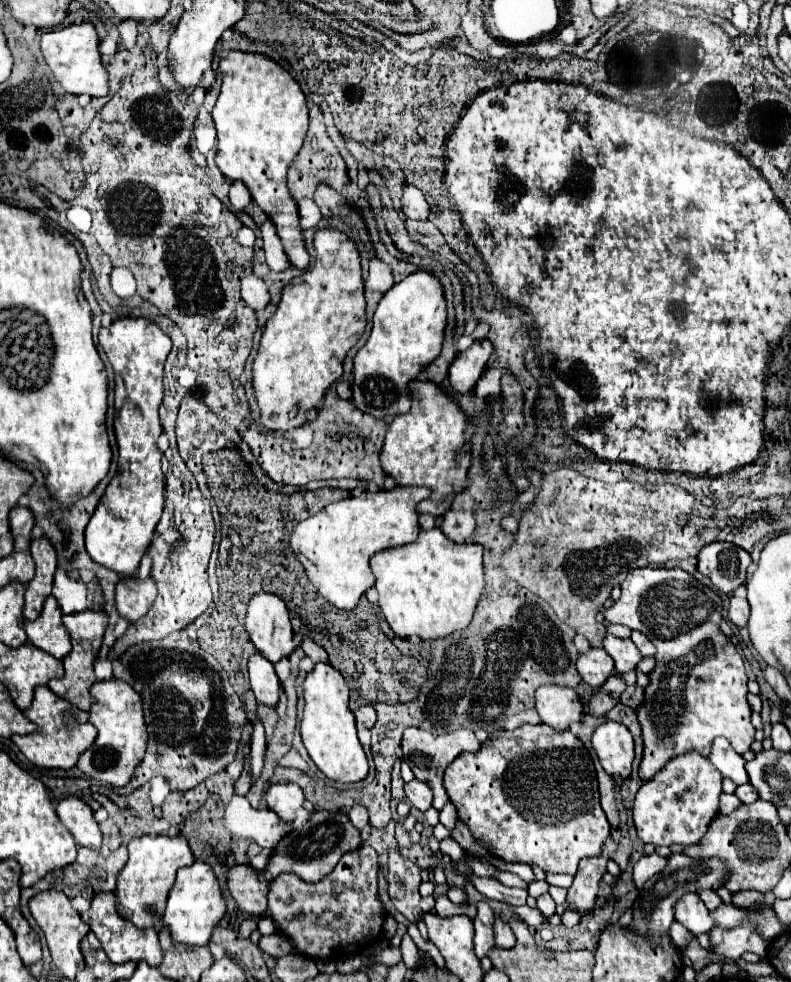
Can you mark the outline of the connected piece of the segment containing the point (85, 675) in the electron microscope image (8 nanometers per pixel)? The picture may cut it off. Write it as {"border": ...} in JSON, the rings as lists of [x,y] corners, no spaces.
{"border":[[[82,611],[82,613],[74,613],[74,615],[64,615],[62,623],[64,623],[68,635],[70,635],[72,651],[62,659],[64,671],[66,671],[64,677],[50,681],[48,687],[52,689],[54,695],[70,701],[78,709],[88,711],[90,705],[92,705],[92,697],[90,697],[88,689],[92,687],[92,683],[96,683],[92,663],[94,663],[94,659],[96,659],[96,655],[100,651],[100,643],[102,643],[102,635],[106,631],[106,625],[108,625],[108,617],[106,617],[104,611]]]}

